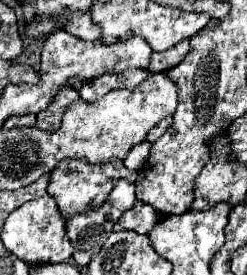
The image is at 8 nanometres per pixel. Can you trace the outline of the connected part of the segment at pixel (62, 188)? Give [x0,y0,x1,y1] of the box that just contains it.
[47,162,137,220]

